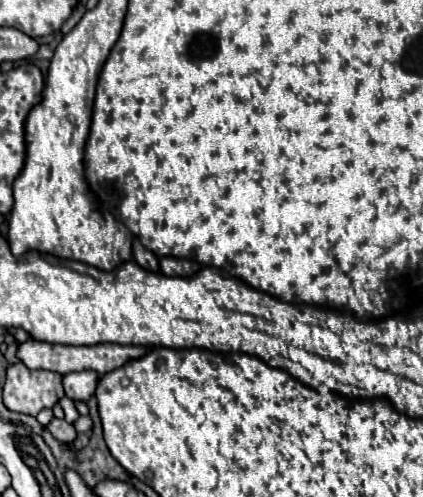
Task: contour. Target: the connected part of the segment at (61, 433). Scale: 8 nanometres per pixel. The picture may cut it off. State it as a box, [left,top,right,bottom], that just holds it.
[47,418,75,444]

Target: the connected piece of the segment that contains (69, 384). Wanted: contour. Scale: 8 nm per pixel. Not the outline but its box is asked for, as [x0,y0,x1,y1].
[63,370,99,402]

